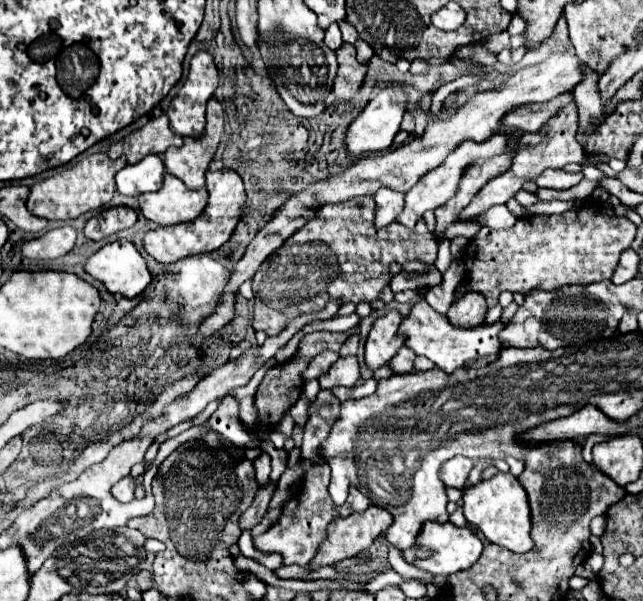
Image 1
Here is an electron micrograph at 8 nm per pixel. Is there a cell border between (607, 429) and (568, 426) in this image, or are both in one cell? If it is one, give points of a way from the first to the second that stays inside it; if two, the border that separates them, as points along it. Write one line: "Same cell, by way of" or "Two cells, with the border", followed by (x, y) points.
Same cell, by way of (588, 426)

